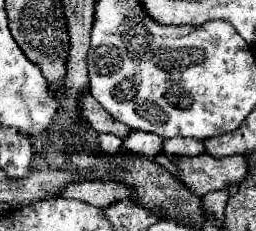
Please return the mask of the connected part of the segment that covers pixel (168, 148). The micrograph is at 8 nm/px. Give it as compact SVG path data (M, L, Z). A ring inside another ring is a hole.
M167 138L161 148L161 154L165 156L197 156L201 152L205 152L203 142L195 138Z

